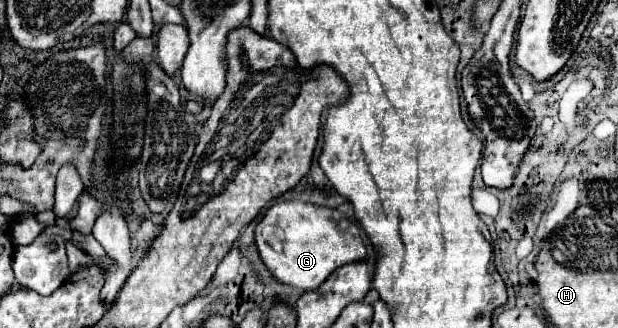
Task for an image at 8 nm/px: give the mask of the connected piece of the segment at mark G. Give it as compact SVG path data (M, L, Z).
M295 200L275 202L265 212L263 220L255 226L255 244L263 264L269 268L273 278L285 286L301 290L315 290L339 266L367 258L367 246L359 224L335 208L323 208Z

